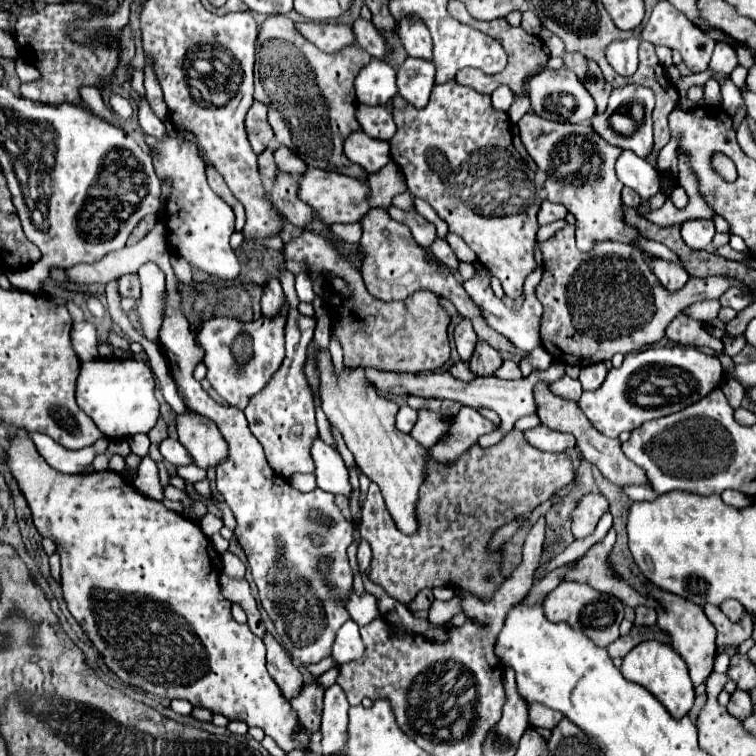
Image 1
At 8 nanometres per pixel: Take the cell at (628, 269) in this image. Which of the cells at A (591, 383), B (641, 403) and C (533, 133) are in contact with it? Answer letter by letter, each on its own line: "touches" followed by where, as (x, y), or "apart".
A: touches (592, 364)
B: touches (639, 350)
C: touches (598, 242)

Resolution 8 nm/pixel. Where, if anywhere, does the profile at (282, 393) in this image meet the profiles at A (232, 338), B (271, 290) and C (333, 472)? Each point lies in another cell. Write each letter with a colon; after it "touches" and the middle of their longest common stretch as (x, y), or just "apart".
A: touches (280, 365)
B: touches (282, 290)
C: touches (312, 456)

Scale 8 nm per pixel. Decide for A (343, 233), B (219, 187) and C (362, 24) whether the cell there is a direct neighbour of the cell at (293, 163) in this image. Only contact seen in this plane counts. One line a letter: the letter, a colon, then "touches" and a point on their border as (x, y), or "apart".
A: apart
B: apart
C: apart

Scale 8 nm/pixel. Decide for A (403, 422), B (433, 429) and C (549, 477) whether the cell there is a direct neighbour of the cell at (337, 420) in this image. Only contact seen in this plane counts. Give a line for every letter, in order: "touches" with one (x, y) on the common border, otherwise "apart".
A: touches (396, 425)
B: touches (417, 443)
C: touches (417, 504)

